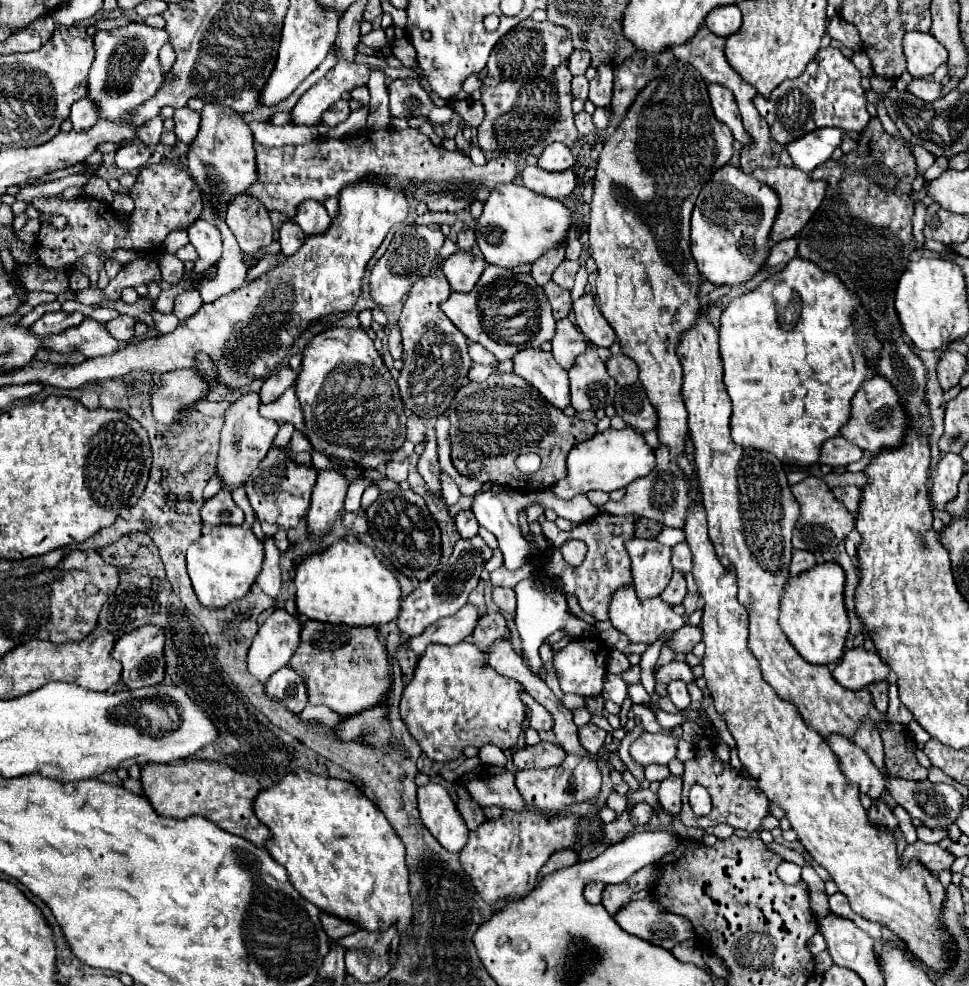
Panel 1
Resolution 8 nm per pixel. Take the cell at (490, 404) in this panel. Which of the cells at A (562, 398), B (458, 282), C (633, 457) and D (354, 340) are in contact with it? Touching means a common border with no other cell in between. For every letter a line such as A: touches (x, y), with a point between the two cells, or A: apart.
A: touches (536, 390)
B: apart
C: touches (566, 459)
D: apart

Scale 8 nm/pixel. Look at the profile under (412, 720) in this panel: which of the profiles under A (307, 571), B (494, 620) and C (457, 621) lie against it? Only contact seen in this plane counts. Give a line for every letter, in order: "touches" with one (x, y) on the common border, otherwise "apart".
A: apart
B: touches (478, 648)
C: touches (440, 644)

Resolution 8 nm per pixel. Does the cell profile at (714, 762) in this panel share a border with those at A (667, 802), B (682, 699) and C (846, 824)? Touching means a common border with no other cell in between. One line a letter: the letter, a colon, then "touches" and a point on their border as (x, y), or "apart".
A: touches (681, 796)
B: apart
C: touches (759, 786)

